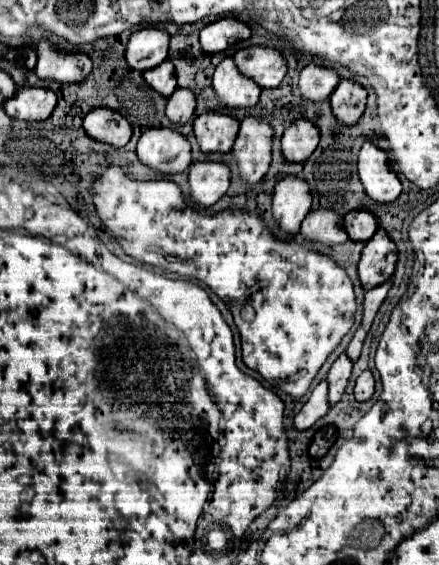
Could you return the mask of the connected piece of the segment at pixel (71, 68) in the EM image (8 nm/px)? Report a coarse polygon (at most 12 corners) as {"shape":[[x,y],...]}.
{"shape":[[38,44],[36,76],[60,84],[86,80],[86,54],[64,54]]}

